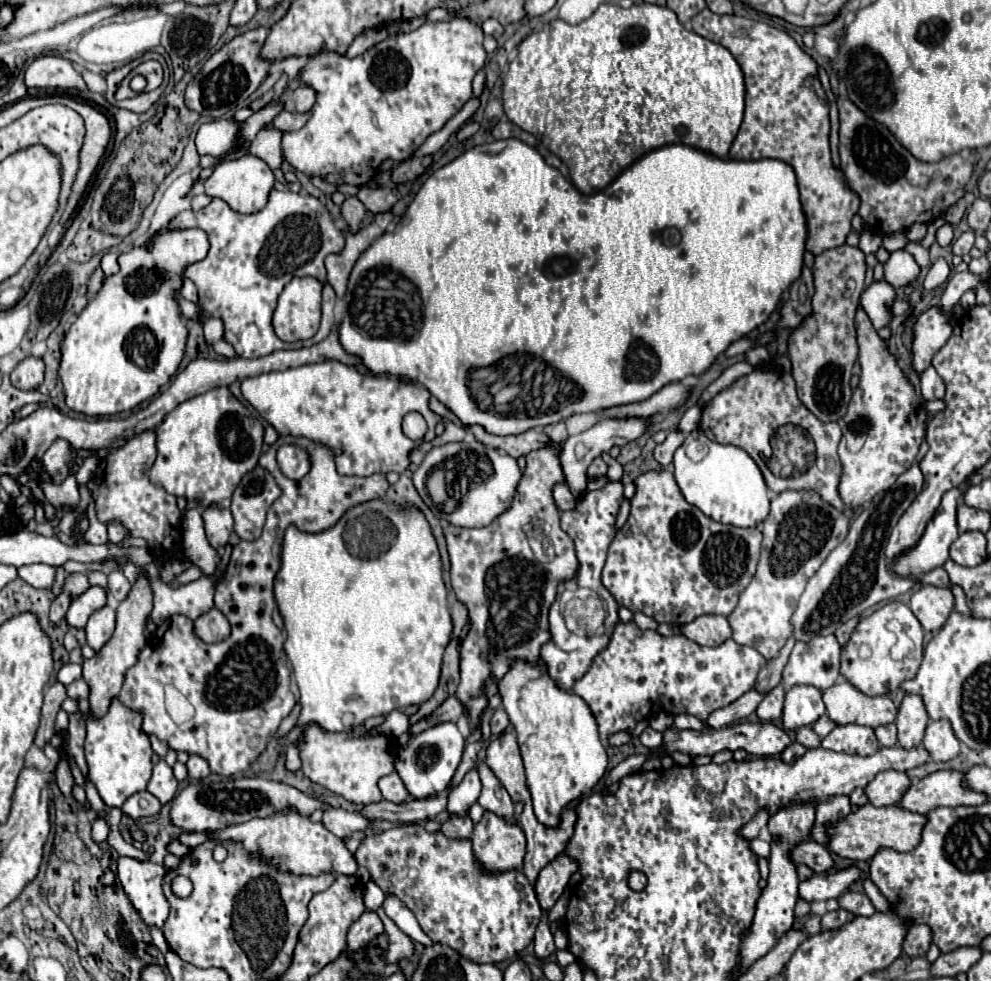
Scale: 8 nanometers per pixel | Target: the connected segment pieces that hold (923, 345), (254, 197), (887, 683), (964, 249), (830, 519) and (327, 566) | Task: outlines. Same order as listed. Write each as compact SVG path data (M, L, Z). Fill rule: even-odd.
M931 308L917 318L913 332L913 368L923 372L931 364L933 356L941 350L941 346L949 340L951 326L939 308Z
M245 154L237 160L221 162L219 166L215 166L213 174L203 182L203 186L211 198L219 198L219 200L227 202L233 210L237 210L241 214L253 214L265 206L265 200L273 188L273 182L275 182L275 176L273 176L271 168L261 158L257 158L253 154Z
M889 602L857 624L849 644L843 648L841 674L867 696L887 694L899 688L901 682L915 676L923 660L923 638L923 628L909 606L901 602Z
M967 230L963 232L955 242L953 242L953 254L969 254L969 250L973 248L973 242L975 242L975 232L973 230Z
M785 490L771 500L771 512L763 522L763 550L757 572L741 592L737 608L729 614L733 640L753 646L767 660L773 660L793 634L791 616L809 578L825 558L847 538L849 516L821 500L813 490Z
M369 500L369 502L363 502L363 504L349 508L343 514L343 518L335 526L331 526L329 530L309 534L309 532L299 530L293 524L285 530L283 562L281 562L281 570L277 572L277 578L275 578L275 600L279 604L279 610L281 610L281 616L285 620L285 628L287 628L285 652L291 660L293 678L295 678L297 688L299 688L301 714L299 714L295 728L288 733L281 754L285 754L288 747L293 742L297 742L301 730L309 722L317 722L327 732L341 732L343 730L341 718L343 718L345 712L351 712L355 716L355 724L363 724L371 716L381 716L381 714L387 716L391 710L411 706L411 704L423 704L425 700L429 700L433 696L433 692L437 690L437 684L439 684L439 676L441 676L443 652L445 652L445 648L451 640L451 634L453 634L453 620L451 620L451 612L447 608L447 588L445 588L445 582L443 582L441 568L443 568L441 556L439 556L439 548L437 548L437 542L433 538L431 526L417 506L391 510L383 500ZM351 694L359 694L363 706L347 706L347 696L351 696Z

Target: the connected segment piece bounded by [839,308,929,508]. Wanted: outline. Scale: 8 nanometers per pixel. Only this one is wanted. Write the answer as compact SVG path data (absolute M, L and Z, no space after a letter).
M857 310L857 340L859 340L859 364L861 380L853 390L853 400L847 410L847 420L867 426L867 440L859 452L849 452L845 440L839 444L839 458L843 464L839 492L841 498L851 506L863 506L885 488L891 488L899 474L903 474L917 458L921 442L927 434L927 418L923 396L915 390L909 376L899 368L897 356L889 352L885 340L877 334L865 312Z

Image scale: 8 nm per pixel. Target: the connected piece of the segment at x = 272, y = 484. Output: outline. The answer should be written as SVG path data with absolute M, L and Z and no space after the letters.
M261 466L247 472L233 492L231 512L235 518L235 532L243 540L257 540L261 536L267 510L281 496L273 474Z

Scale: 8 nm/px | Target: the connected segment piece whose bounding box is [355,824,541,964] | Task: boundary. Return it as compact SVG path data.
M403 824L399 828L365 838L355 852L355 860L359 866L365 866L369 870L371 880L385 894L397 896L413 912L421 930L433 942L447 944L477 964L499 964L503 960L515 958L525 946L529 946L541 920L541 906L537 902L533 886L529 880L525 880L525 874L521 870L483 870L479 864L475 864L471 840L467 838L447 838L443 832L425 832L425 828L419 824Z

